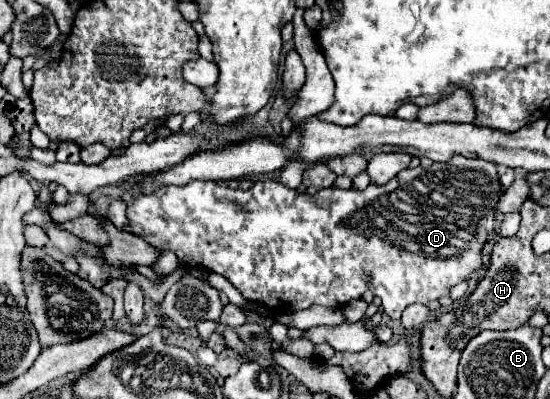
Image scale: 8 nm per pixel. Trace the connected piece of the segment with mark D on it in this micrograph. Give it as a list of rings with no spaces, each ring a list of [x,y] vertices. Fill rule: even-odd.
[[[451,157],[449,163],[433,163],[431,169],[403,169],[393,181],[385,185],[375,185],[369,183],[367,189],[339,189],[339,187],[329,187],[321,189],[315,195],[309,193],[299,193],[289,187],[285,187],[281,181],[257,181],[251,189],[241,191],[241,189],[231,189],[225,183],[215,183],[215,181],[189,181],[185,187],[175,187],[175,185],[163,185],[155,189],[153,193],[139,193],[135,199],[127,205],[127,223],[123,225],[125,231],[143,237],[149,241],[153,247],[161,251],[173,251],[181,263],[193,265],[193,267],[205,267],[211,273],[217,273],[225,277],[241,295],[259,305],[267,305],[269,309],[309,309],[311,305],[323,305],[323,307],[341,307],[353,299],[361,299],[365,291],[371,291],[379,301],[383,311],[391,319],[399,319],[403,309],[411,303],[423,303],[429,305],[431,301],[437,301],[443,295],[449,295],[449,287],[457,285],[461,281],[467,281],[467,277],[481,267],[481,249],[487,241],[487,235],[495,229],[495,205],[501,197],[501,187],[499,187],[499,175],[493,163],[481,161],[481,159],[469,159],[469,157]],[[363,275],[371,275],[371,283],[363,281]]]

